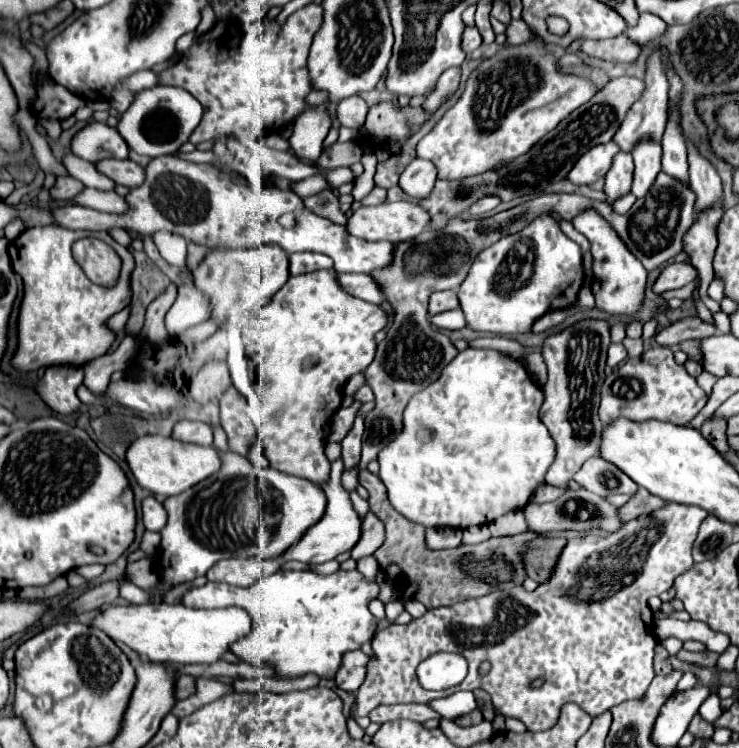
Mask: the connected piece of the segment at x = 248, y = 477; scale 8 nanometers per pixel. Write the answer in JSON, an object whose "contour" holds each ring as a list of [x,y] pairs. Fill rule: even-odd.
{"contour":[[[222,452],[220,460],[222,466],[218,472],[186,492],[164,500],[168,522],[160,530],[160,564],[164,566],[160,574],[170,584],[190,582],[204,576],[218,560],[232,558],[232,544],[242,556],[280,556],[284,548],[290,548],[306,528],[324,516],[326,496],[316,484],[282,474],[274,468],[260,470],[248,458],[234,452]],[[232,528],[236,534],[234,540]]]}

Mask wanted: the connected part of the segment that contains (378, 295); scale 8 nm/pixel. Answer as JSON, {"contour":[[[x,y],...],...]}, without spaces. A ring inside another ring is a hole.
{"contour":[[[336,274],[336,280],[344,292],[370,304],[382,304],[384,296],[380,286],[368,274]]]}

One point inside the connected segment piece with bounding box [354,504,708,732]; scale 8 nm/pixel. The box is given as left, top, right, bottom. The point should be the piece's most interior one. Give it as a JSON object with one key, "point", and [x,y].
{"point":[598,652]}

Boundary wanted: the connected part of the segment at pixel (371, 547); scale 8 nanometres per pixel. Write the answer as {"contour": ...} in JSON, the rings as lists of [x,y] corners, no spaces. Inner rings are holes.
{"contour":[[[368,512],[360,526],[360,540],[352,548],[352,558],[360,560],[362,556],[374,554],[376,548],[380,548],[380,542],[384,542],[384,524],[376,520],[372,512]]]}

